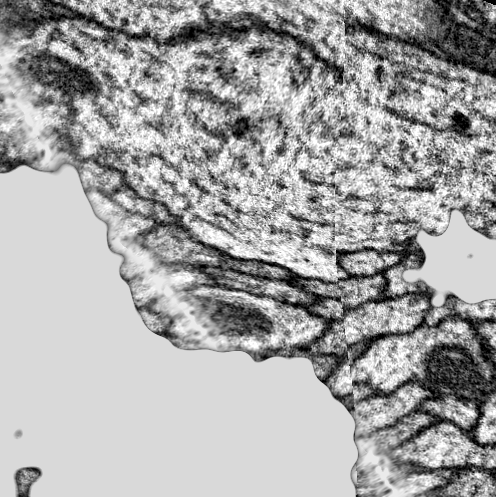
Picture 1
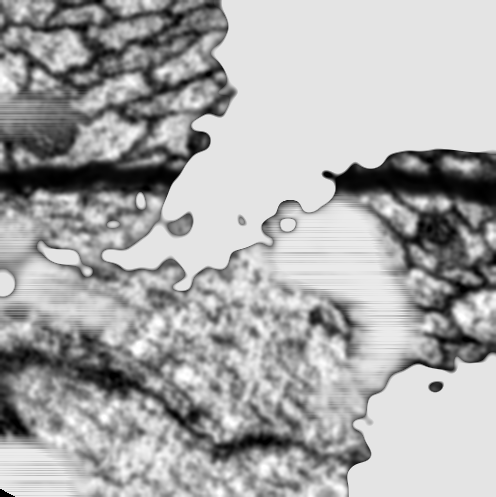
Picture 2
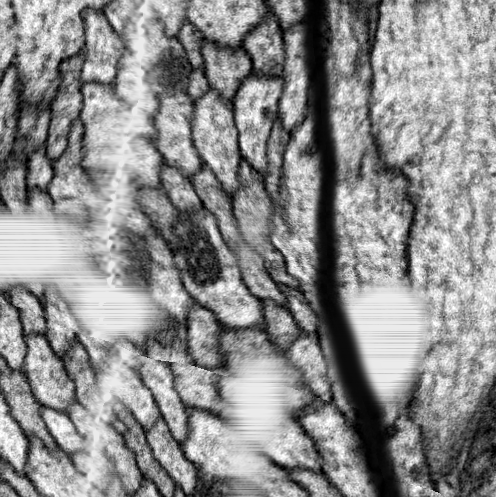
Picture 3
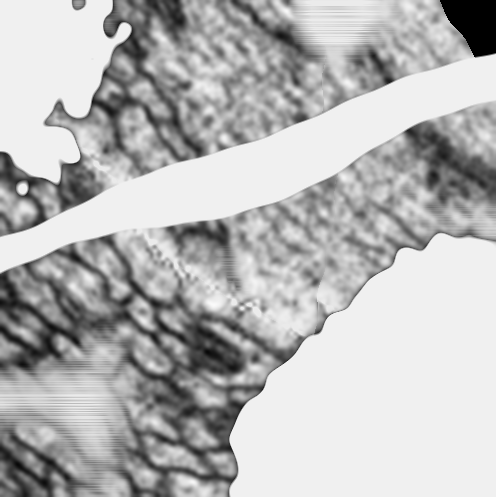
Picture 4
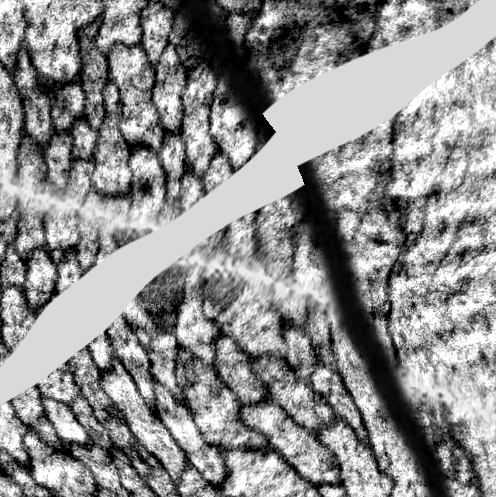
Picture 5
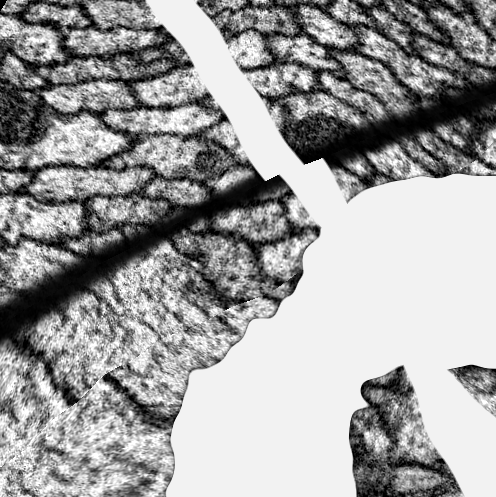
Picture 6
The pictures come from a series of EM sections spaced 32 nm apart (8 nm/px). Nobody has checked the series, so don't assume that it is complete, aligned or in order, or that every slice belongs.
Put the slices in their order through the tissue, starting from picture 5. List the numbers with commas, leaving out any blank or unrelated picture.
5, 6, 3, 2, 4, 1

